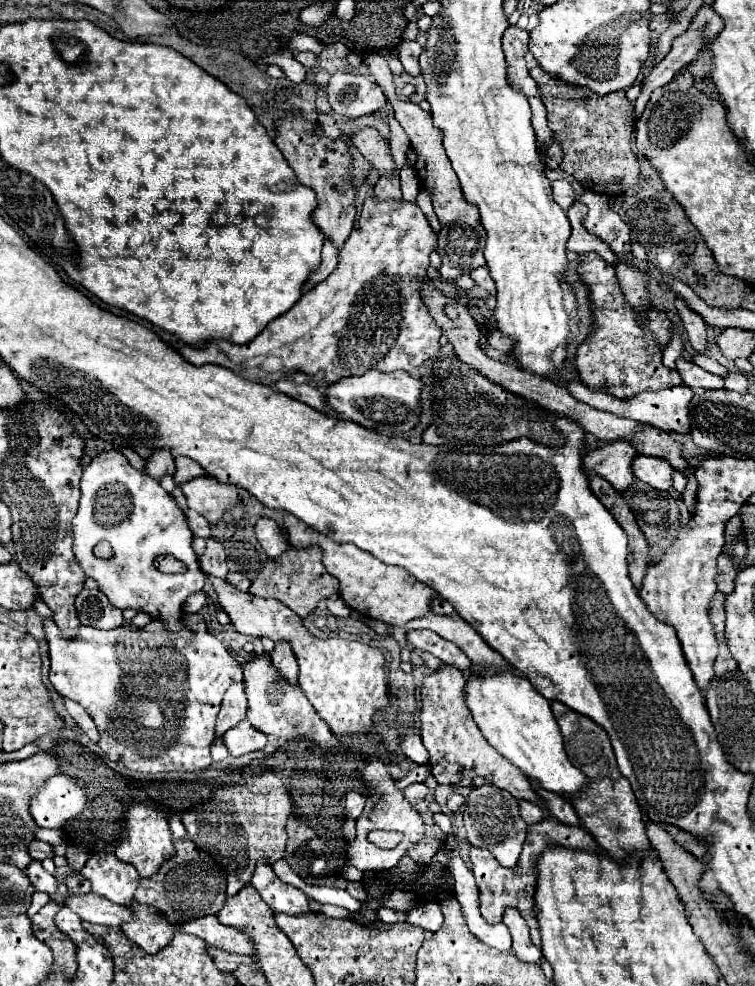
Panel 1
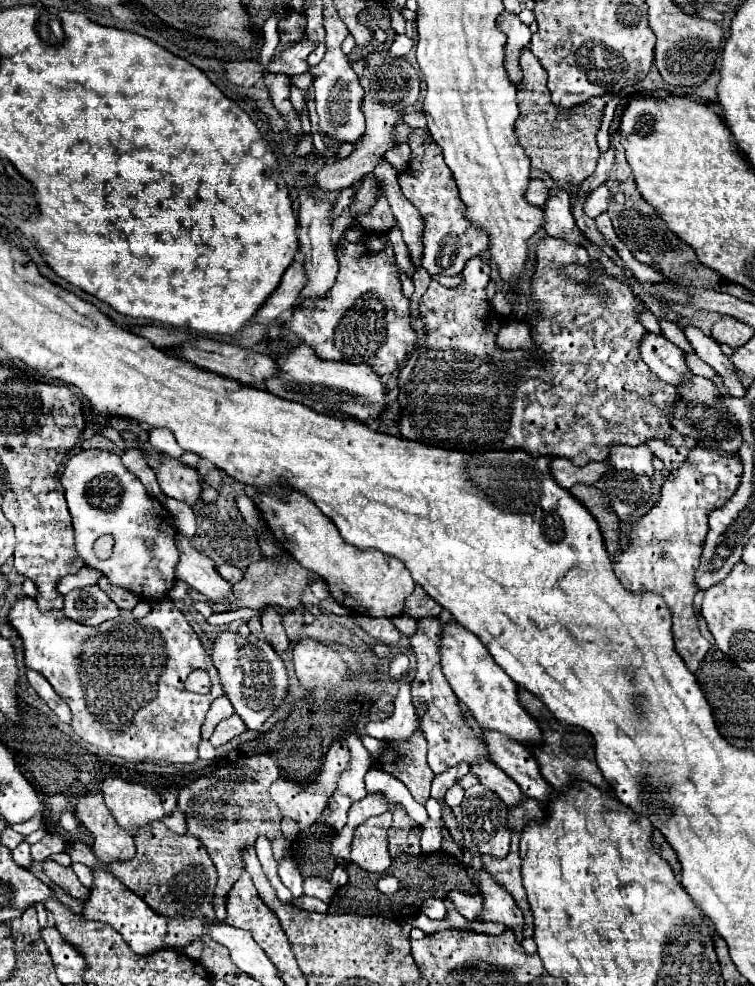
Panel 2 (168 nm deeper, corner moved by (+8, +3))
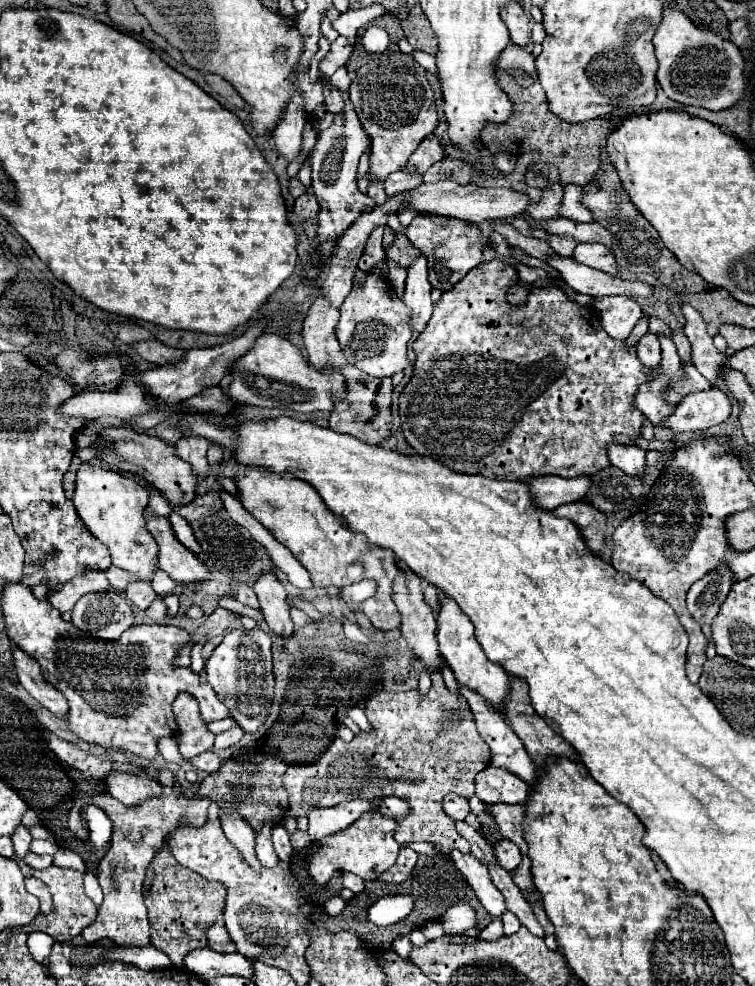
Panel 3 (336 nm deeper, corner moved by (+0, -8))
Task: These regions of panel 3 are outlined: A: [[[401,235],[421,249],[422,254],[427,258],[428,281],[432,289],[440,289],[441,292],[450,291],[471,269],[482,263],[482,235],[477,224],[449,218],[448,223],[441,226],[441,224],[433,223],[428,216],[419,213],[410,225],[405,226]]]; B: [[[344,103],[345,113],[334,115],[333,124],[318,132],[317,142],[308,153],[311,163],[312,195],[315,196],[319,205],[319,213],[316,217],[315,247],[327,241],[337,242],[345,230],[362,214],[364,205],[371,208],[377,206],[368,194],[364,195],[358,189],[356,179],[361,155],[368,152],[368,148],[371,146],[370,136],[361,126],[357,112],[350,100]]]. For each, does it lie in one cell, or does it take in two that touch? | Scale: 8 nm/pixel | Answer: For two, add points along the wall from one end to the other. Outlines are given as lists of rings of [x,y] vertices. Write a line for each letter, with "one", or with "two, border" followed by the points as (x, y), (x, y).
A: one
B: one

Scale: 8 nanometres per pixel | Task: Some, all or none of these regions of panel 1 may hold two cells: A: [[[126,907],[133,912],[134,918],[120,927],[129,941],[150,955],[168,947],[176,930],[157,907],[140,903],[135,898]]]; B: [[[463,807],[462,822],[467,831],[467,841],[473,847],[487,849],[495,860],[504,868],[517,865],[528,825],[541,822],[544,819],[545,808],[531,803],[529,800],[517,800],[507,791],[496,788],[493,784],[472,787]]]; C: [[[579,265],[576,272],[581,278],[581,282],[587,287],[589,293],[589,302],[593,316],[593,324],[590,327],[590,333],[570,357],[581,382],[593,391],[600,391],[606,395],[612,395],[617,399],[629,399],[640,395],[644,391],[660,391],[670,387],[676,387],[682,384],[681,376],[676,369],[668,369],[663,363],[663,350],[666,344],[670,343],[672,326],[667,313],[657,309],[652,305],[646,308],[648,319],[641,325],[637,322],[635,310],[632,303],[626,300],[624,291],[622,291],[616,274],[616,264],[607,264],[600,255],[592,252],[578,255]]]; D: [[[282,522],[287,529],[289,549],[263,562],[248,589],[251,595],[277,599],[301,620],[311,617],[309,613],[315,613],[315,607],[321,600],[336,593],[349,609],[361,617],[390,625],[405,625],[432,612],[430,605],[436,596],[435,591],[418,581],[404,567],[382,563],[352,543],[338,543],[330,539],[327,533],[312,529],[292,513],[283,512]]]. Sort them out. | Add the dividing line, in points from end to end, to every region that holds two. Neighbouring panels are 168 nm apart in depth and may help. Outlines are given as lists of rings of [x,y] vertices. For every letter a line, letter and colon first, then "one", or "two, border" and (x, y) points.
A: one
B: two, border (518, 800), (518, 813), (527, 825)
C: one
D: two, border (289, 546), (306, 548), (314, 545), (321, 552), (322, 565), (337, 581), (338, 592)

